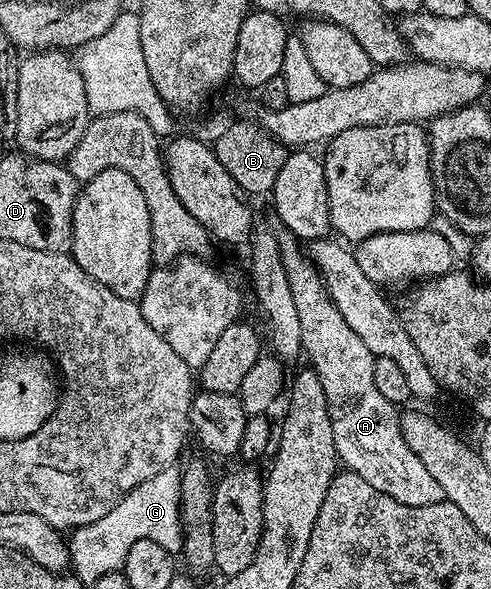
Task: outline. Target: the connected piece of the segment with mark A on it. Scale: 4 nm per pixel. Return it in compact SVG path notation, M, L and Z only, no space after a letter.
M281 229L277 231L277 241L281 246L283 269L287 269L287 285L291 285L291 297L295 300L295 313L299 313L301 346L304 354L309 354L308 362L323 385L323 393L327 393L327 413L331 433L335 433L338 460L348 470L359 473L363 481L375 485L379 493L387 493L387 497L395 497L395 501L403 501L403 505L442 502L445 494L439 489L439 481L427 473L427 465L411 453L403 437L398 408L379 394L371 349L359 341L351 325L347 325L339 309L335 309L325 291L324 279L297 236Z

